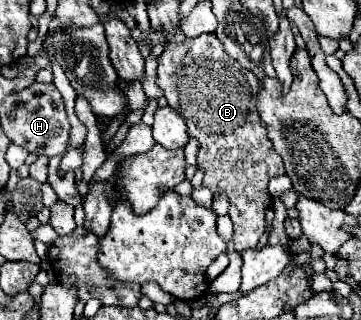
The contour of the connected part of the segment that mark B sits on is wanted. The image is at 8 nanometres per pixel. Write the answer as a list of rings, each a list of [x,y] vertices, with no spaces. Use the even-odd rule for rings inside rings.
[[[214,33],[187,38],[183,46],[169,46],[157,60],[157,86],[163,90],[167,104],[185,118],[189,136],[199,140],[197,166],[205,172],[203,186],[209,188],[213,196],[221,190],[229,198],[235,250],[255,248],[265,232],[265,212],[272,204],[267,184],[273,176],[285,174],[283,160],[273,152],[267,126],[259,118],[259,80],[253,72],[227,56]]]

